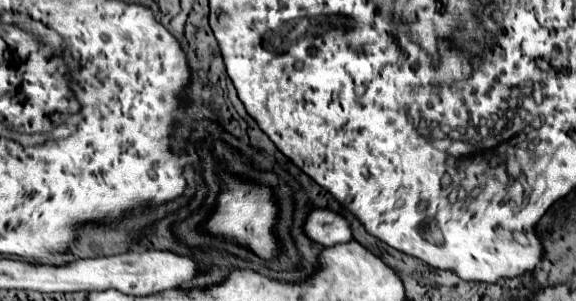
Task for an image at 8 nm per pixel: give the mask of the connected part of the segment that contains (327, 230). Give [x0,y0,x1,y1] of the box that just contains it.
[303,208,351,248]

